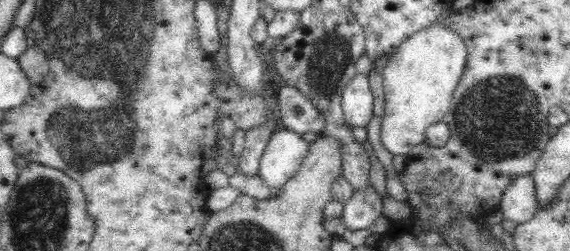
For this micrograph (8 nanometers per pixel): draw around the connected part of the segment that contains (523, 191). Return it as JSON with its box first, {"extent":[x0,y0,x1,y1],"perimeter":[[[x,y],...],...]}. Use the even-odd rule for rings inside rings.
{"extent":[499,175,539,225],"perimeter":[[[522,175],[514,178],[503,192],[499,211],[506,221],[512,221],[514,225],[526,223],[534,217],[539,206],[535,200],[534,182],[531,175]]]}

